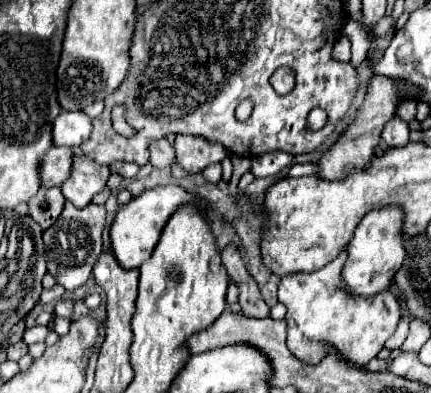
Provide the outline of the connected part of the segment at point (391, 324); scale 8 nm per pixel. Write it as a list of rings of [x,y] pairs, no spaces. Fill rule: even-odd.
[[[342,250],[330,264],[316,272],[294,272],[280,280],[278,300],[288,308],[288,348],[290,352],[310,364],[324,356],[322,342],[330,342],[340,356],[348,356],[354,364],[366,366],[394,334],[400,320],[400,300],[392,292],[382,292],[366,298],[354,298],[346,292],[342,270],[346,250]]]

